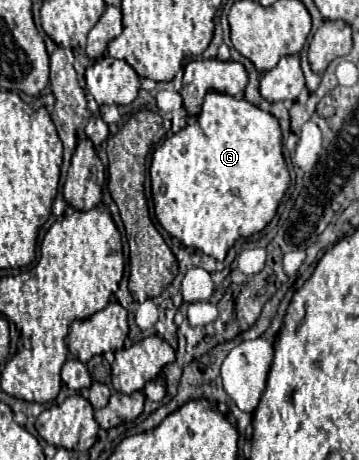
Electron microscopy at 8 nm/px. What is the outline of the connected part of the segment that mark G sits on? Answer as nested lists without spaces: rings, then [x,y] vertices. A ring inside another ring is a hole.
[[[208,92],[196,122],[166,138],[152,154],[150,164],[154,214],[162,228],[184,246],[202,250],[224,260],[228,248],[238,240],[258,234],[276,214],[276,208],[290,184],[290,172],[282,156],[282,132],[278,120],[244,98],[222,92]]]

